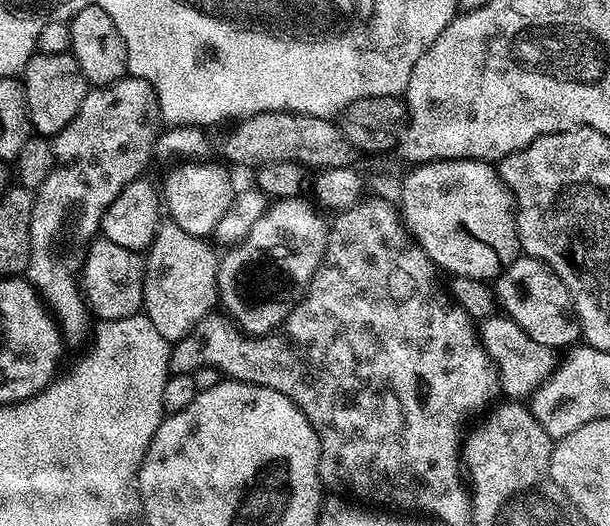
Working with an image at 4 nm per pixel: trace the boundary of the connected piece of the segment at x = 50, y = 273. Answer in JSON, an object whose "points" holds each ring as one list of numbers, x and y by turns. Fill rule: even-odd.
{"points":[[127,74,122,80,90,87,83,98,83,106,79,106,79,114,71,118,71,122,59,135,52,137,57,165,47,174,46,180,39,185,33,197,31,262,27,269,27,279,41,293,41,299,51,309,62,329,77,328,87,317,87,305,76,276,79,257,86,245,98,235,107,206,115,202,123,186,144,173,141,171,148,166,149,159,154,159,162,124,155,90,146,80]]}

